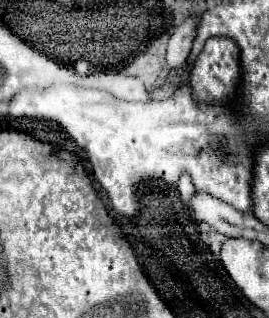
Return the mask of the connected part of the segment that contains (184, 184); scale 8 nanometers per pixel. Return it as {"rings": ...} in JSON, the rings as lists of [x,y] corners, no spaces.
{"rings":[[[183,173],[180,180],[177,182],[177,189],[186,203],[191,199],[191,194],[193,194],[193,183],[191,177],[187,173]]]}

